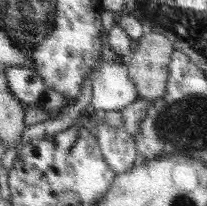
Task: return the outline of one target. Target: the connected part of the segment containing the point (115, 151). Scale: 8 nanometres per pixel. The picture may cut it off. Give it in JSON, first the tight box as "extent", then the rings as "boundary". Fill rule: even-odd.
{"extent":[96,123,140,174],"boundary":[[[106,123],[97,130],[99,134],[96,139],[108,164],[117,174],[128,172],[140,157],[133,136],[124,129],[110,129]]]}

